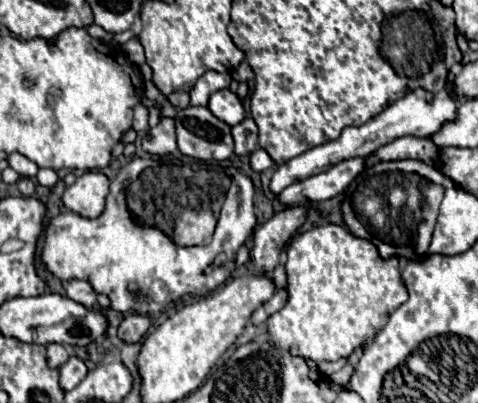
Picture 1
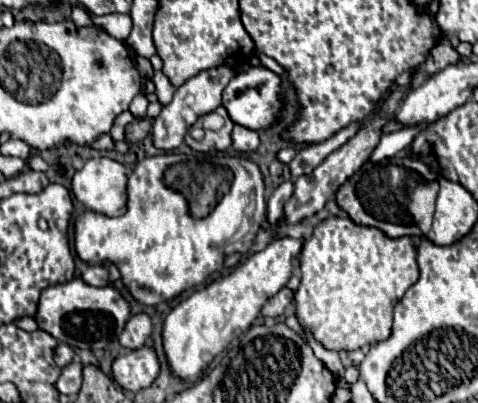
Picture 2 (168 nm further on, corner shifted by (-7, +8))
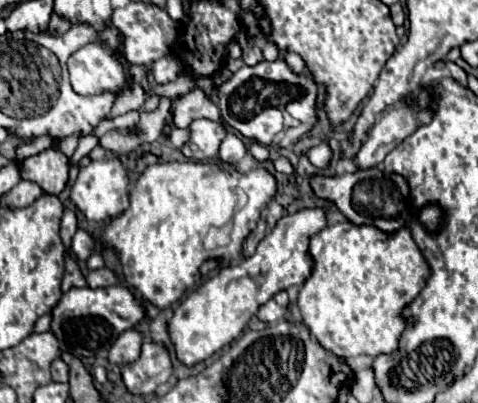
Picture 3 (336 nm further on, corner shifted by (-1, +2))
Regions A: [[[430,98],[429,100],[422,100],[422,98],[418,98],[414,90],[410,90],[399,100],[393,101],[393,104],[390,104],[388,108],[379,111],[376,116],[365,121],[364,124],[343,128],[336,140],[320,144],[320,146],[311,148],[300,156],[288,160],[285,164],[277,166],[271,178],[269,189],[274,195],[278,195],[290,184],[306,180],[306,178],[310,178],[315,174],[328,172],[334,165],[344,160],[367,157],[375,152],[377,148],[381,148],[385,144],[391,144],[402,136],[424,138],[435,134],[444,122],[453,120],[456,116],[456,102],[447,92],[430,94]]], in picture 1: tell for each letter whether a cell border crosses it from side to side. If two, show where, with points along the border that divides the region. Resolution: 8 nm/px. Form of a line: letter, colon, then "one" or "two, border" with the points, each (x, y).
A: one

